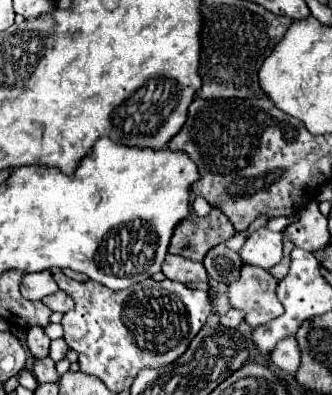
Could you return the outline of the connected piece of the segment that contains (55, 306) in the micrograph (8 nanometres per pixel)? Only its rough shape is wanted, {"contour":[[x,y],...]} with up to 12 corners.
{"contour":[[64,290],[42,300],[54,312],[68,312],[74,300]]}

